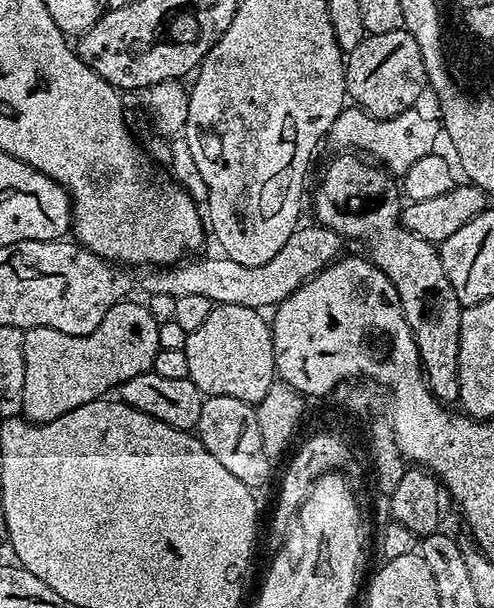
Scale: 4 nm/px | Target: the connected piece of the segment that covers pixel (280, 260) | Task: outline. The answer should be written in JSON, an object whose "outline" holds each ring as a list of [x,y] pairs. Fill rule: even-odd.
{"outline":[[[311,225],[297,227],[281,251],[266,264],[247,266],[223,256],[196,256],[179,264],[145,269],[141,273],[144,275],[140,278],[140,286],[148,294],[165,294],[168,300],[175,300],[178,296],[191,296],[195,292],[197,296],[206,296],[214,304],[242,304],[258,311],[266,310],[268,306],[275,307],[339,255],[340,236],[327,226]]]}

